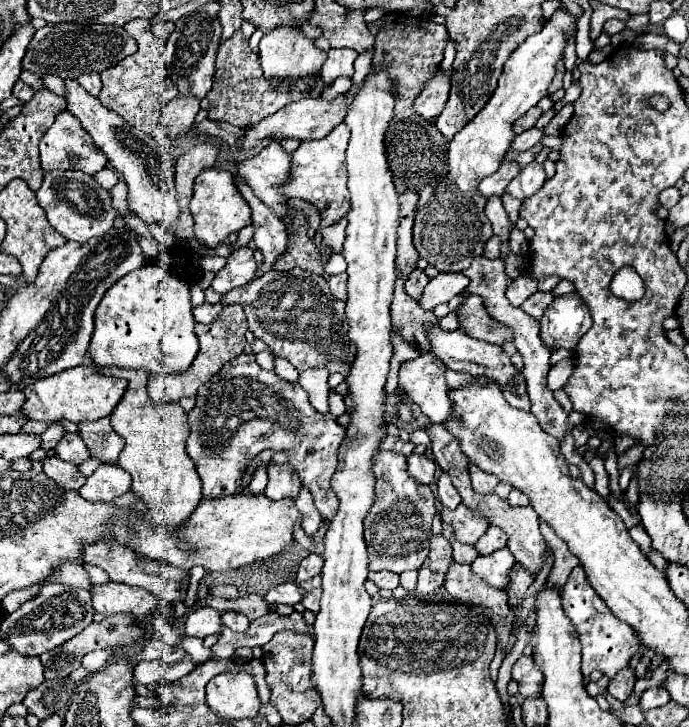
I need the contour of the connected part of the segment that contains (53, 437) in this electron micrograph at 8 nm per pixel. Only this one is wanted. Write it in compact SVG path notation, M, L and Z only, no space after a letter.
M51 424L51 426L47 428L47 432L45 432L45 434L41 434L41 438L43 438L41 448L45 448L45 450L55 448L55 446L59 444L61 436L65 436L65 428L63 428L61 424Z

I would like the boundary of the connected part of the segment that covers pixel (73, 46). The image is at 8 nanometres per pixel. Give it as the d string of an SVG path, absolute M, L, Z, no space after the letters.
M47 24L35 32L25 58L23 70L35 72L37 76L59 76L63 80L77 78L85 72L103 72L115 64L119 64L125 56L137 50L137 42L119 26L101 26L101 24Z

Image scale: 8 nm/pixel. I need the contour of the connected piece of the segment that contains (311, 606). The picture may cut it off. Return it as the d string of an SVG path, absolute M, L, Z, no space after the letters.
M311 590L311 592L307 592L307 594L303 596L301 604L303 604L307 610L311 610L311 612L315 612L315 614L317 614L319 600L321 600L321 590Z

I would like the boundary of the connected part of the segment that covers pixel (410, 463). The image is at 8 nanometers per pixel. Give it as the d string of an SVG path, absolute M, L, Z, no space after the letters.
M419 454L407 456L407 468L409 468L409 474L423 484L431 484L433 474L437 470L435 462L431 462L431 460L427 460L425 456L419 456Z

